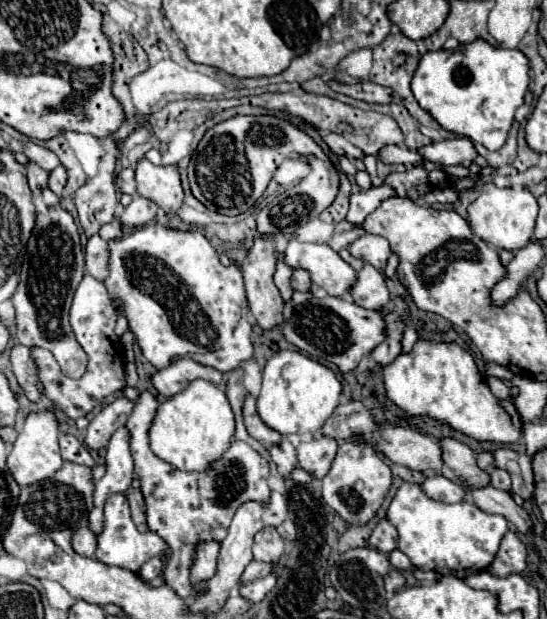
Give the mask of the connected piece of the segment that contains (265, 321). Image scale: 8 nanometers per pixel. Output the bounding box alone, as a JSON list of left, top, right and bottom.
[243,235,283,331]

